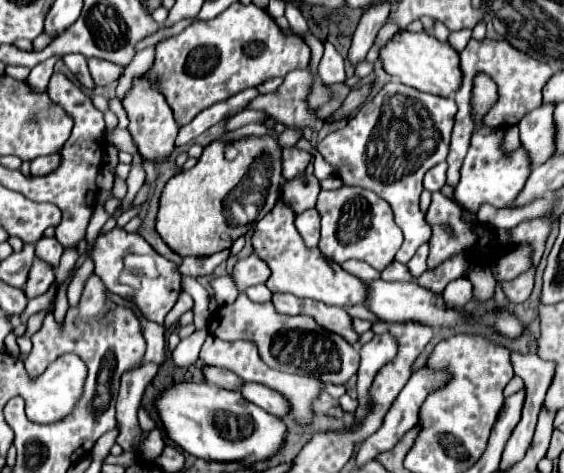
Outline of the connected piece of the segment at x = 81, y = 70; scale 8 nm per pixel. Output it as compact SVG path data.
M70 53L70 55L64 55L62 59L64 59L66 67L76 75L76 79L78 79L86 89L94 89L94 87L96 87L94 81L92 81L92 77L90 77L90 73L88 73L88 65L86 65L84 55Z

